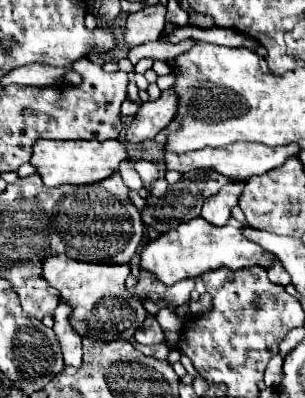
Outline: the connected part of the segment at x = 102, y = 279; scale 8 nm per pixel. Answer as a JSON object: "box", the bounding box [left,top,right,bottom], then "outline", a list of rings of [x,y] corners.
{"box":[41,254,147,342],"outline":[[[55,254],[43,258],[41,268],[47,284],[59,290],[59,300],[71,304],[71,326],[81,338],[93,336],[103,342],[131,340],[139,330],[139,324],[143,324],[147,312],[141,298],[133,296],[125,288],[125,278],[129,276],[127,264],[89,264],[71,260],[65,254]]]}

